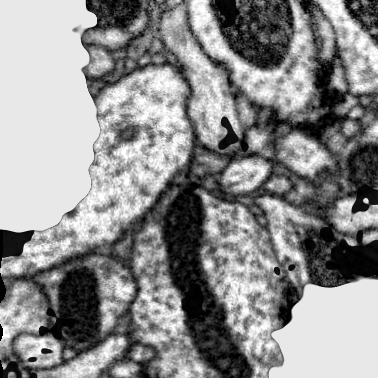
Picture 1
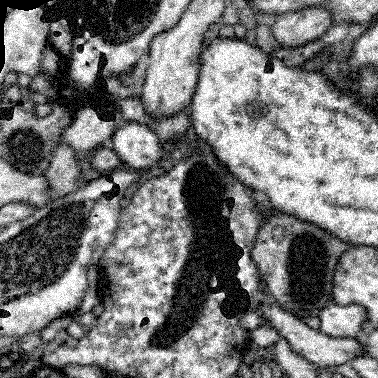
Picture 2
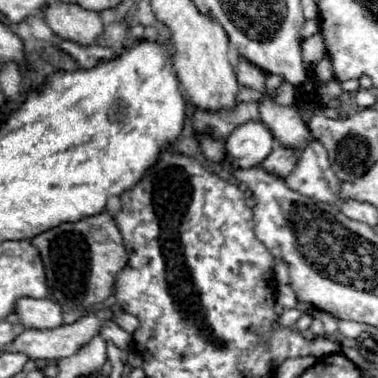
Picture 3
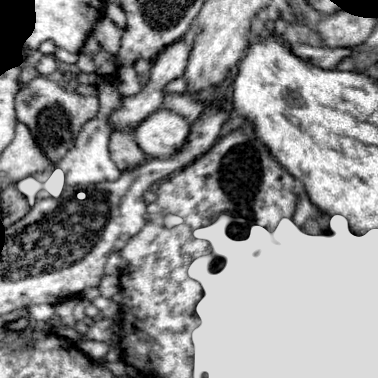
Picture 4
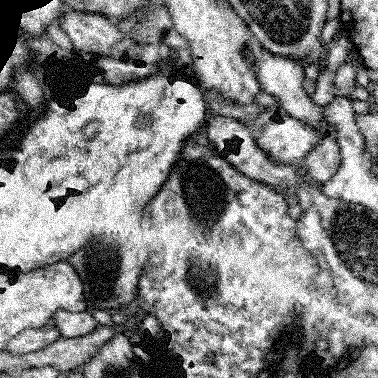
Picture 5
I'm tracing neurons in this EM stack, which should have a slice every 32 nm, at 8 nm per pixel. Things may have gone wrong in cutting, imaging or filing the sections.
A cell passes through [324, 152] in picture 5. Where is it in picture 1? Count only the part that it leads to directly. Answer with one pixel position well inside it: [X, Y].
[278, 185]

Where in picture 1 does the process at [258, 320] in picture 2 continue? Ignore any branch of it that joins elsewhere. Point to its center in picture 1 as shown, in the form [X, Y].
[139, 354]

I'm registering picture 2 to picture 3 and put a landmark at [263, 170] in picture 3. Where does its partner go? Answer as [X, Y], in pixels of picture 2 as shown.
[117, 168]

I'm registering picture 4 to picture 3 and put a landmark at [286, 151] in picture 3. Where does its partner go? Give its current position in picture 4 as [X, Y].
[121, 141]

